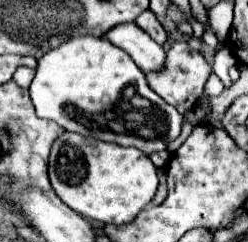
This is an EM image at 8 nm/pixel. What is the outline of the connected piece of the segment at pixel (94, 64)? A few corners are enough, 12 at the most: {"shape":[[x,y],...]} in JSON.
{"shape":[[105,37],[37,59],[37,115],[147,155],[185,117]]}

